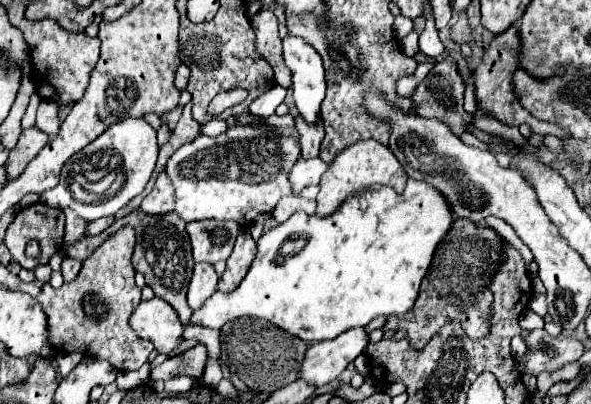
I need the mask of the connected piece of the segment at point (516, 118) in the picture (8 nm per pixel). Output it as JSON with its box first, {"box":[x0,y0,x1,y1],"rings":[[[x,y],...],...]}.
{"box":[474,26,570,140],"rings":[[[516,26],[508,28],[506,32],[494,36],[494,40],[490,42],[490,46],[486,48],[484,52],[484,58],[482,58],[482,64],[478,64],[474,76],[476,76],[476,104],[480,110],[492,114],[496,120],[500,120],[502,124],[508,124],[508,126],[520,126],[520,124],[528,124],[532,128],[534,134],[552,134],[560,140],[568,138],[570,134],[564,132],[564,128],[560,128],[558,124],[546,124],[546,122],[540,122],[536,118],[530,116],[528,110],[524,110],[520,106],[520,102],[516,100],[516,96],[512,94],[512,74],[518,70],[518,58],[516,58],[516,52],[520,48],[520,40],[518,40],[518,30]]]}

